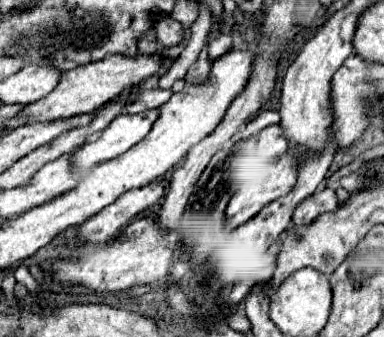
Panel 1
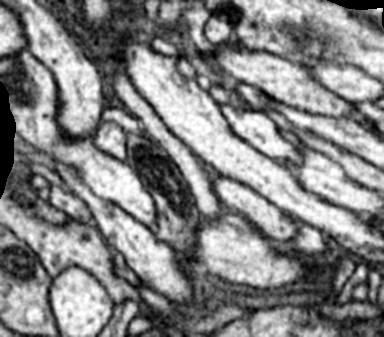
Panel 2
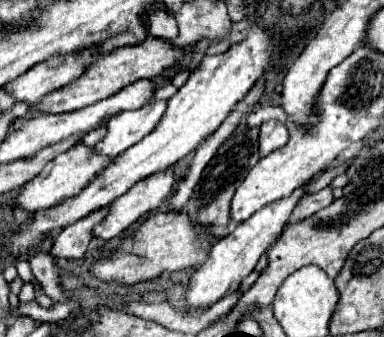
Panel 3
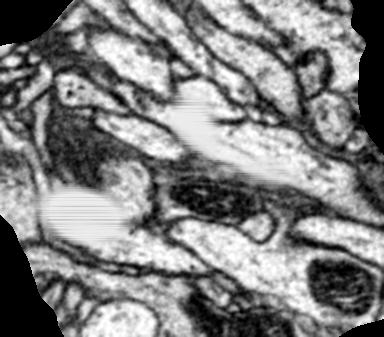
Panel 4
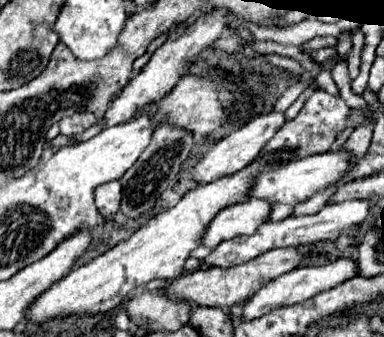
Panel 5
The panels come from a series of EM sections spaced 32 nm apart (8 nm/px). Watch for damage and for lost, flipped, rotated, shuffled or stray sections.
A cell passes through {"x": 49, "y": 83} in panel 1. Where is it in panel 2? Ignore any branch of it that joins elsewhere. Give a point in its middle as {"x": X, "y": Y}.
{"x": 348, "y": 83}

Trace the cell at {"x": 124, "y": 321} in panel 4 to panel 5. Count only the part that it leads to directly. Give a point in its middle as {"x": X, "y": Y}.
{"x": 88, "y": 23}

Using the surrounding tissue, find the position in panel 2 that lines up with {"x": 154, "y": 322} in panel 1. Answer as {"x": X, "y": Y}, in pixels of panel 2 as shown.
{"x": 229, "y": 322}

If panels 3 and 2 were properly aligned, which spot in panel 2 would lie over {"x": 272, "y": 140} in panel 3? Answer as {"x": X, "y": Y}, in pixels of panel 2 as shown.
{"x": 111, "y": 140}

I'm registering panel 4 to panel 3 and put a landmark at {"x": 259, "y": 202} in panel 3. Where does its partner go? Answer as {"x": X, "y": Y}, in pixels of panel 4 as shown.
{"x": 191, "y": 243}

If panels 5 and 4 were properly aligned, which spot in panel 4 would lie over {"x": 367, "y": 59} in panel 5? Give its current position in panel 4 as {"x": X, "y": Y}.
{"x": 6, "y": 78}

